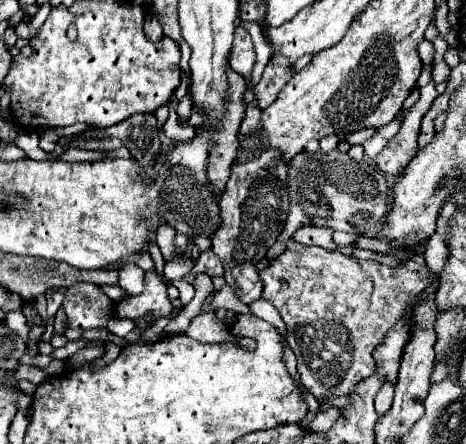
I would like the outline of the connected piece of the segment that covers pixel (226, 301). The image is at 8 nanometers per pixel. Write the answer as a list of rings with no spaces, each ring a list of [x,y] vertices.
[[[227,285],[217,292],[213,299],[212,306],[213,310],[223,308],[232,310],[235,313],[251,314],[249,307],[241,302],[234,290]]]

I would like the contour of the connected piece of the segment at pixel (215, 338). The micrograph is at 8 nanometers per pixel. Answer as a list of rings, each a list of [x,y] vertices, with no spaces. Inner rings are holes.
[[[213,312],[201,314],[195,320],[191,320],[186,334],[194,340],[209,342],[209,344],[211,342],[223,342],[223,340],[231,338],[227,326],[223,326]]]

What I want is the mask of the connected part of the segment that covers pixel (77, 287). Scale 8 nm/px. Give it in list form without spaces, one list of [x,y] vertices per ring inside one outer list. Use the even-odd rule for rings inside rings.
[[[75,282],[65,290],[61,308],[67,314],[67,340],[81,340],[85,330],[105,328],[113,318],[113,300],[97,284]]]

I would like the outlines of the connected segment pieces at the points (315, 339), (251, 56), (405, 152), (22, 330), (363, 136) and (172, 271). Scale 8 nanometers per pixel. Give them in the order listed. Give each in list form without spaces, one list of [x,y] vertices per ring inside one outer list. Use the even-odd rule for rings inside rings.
[[[289,244],[287,250],[259,274],[259,278],[263,278],[263,298],[279,310],[287,326],[285,338],[297,356],[301,382],[319,402],[325,402],[329,394],[351,394],[359,382],[373,374],[375,348],[383,344],[383,338],[393,324],[409,318],[417,294],[431,282],[429,268],[421,254],[415,254],[403,266],[389,268],[375,260],[359,260],[355,256],[305,244]]]
[[[235,28],[235,40],[233,40],[233,48],[231,48],[231,68],[241,74],[245,80],[251,78],[251,70],[255,64],[255,48],[253,48],[253,40],[249,36],[249,32],[245,28]]]
[[[429,82],[427,86],[423,86],[421,90],[421,98],[417,100],[417,104],[409,110],[409,114],[405,116],[405,122],[401,126],[401,130],[397,132],[397,136],[385,146],[385,150],[375,158],[377,166],[385,172],[385,174],[401,174],[407,164],[411,162],[411,158],[417,154],[419,144],[415,134],[419,132],[419,124],[421,118],[425,116],[425,112],[431,108],[431,102],[437,98],[435,92],[435,82]]]
[[[21,310],[11,312],[11,314],[5,318],[5,324],[7,324],[11,330],[15,330],[15,332],[23,338],[23,342],[27,342],[27,324],[25,324],[25,316],[23,316]]]
[[[367,128],[367,130],[357,130],[357,132],[351,132],[351,134],[347,134],[345,136],[345,140],[349,142],[349,144],[363,144],[365,140],[369,140],[371,136],[375,136],[375,128]]]
[[[173,260],[173,262],[167,262],[165,264],[165,276],[175,282],[175,280],[181,280],[189,270],[191,270],[193,262],[191,260]]]

